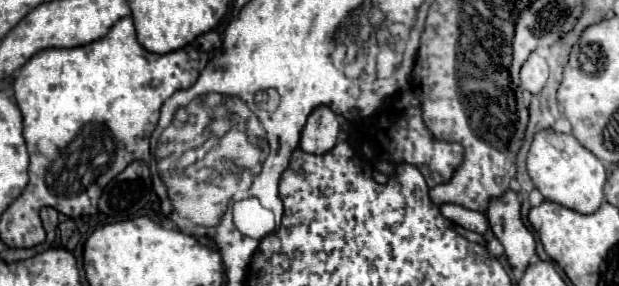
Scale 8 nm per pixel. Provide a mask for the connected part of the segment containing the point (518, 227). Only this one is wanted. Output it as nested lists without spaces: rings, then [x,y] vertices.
[[[506,190],[500,198],[492,198],[486,208],[486,216],[494,234],[504,246],[508,264],[512,268],[526,270],[530,258],[536,254],[536,242],[520,218],[518,194]]]

